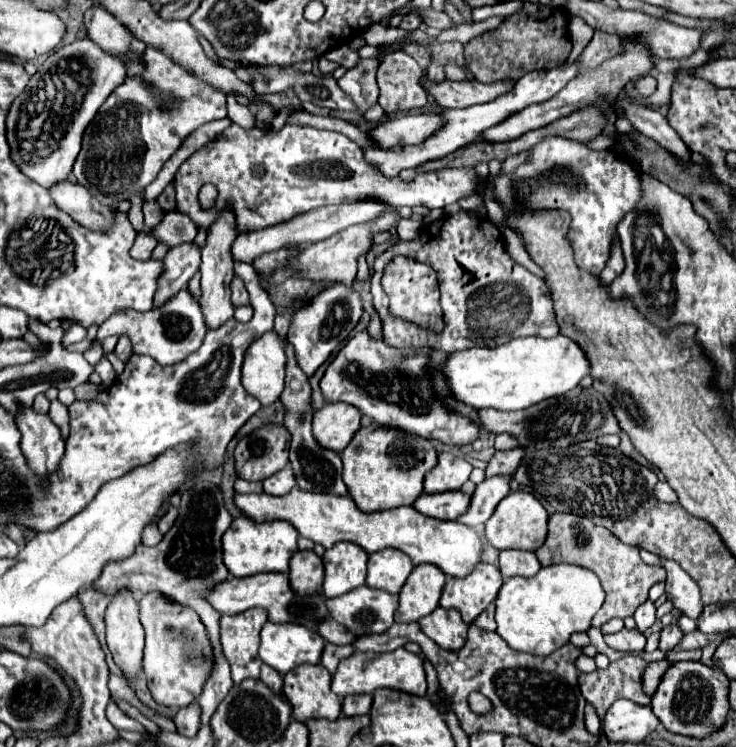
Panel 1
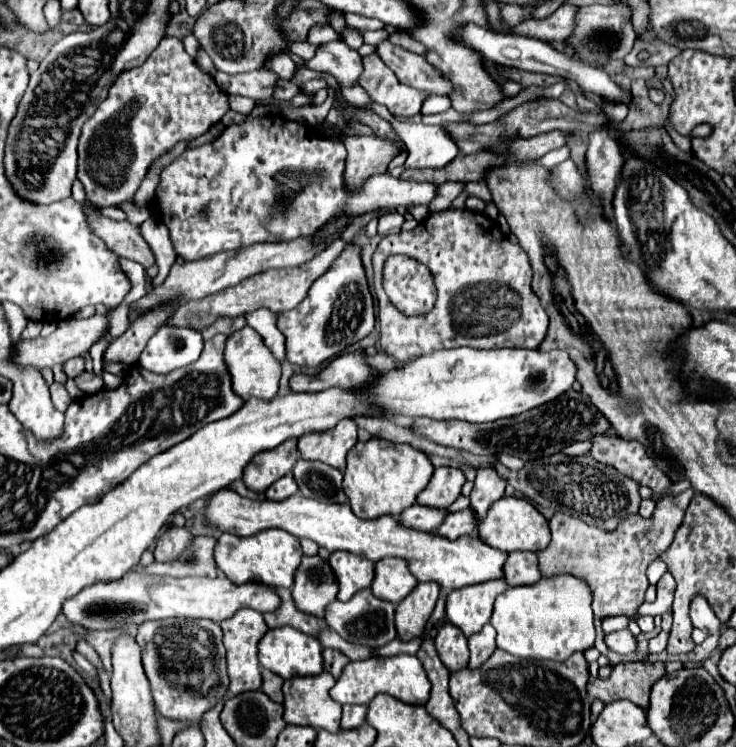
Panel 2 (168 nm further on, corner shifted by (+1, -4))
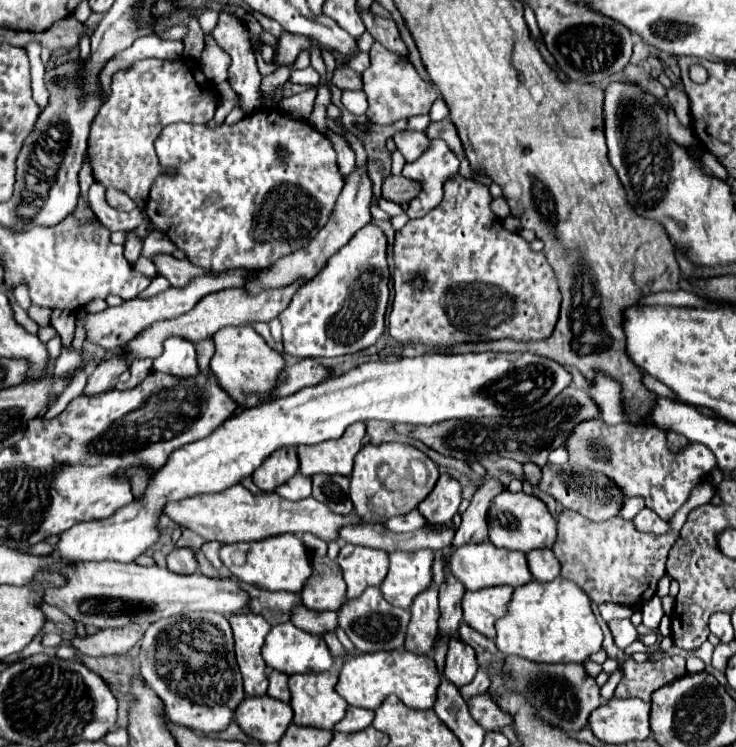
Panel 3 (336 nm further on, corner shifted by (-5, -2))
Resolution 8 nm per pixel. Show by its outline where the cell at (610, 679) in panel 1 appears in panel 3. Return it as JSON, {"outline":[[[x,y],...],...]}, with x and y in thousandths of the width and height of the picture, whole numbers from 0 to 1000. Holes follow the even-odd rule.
{"outline":[[[929,880],[880,882],[875,888],[851,882],[845,888],[845,898],[848,898],[848,906],[837,920],[837,933],[840,936],[867,933],[872,938],[883,938],[891,922],[932,904],[932,885]]]}

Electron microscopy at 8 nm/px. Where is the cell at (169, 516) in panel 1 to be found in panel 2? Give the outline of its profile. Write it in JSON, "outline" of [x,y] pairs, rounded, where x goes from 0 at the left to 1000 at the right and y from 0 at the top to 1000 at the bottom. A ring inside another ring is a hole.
{"outline":[[[226,705],[226,711],[217,716],[212,735],[209,735],[209,746],[212,751],[231,751],[239,748],[255,730],[258,730],[258,711],[253,705]]]}

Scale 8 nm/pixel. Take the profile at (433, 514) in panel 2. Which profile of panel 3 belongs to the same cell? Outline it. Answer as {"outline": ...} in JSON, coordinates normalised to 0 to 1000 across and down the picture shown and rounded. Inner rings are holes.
{"outline":[[[563,681],[552,689],[543,689],[543,692],[533,692],[527,695],[524,700],[524,708],[535,711],[535,714],[554,714],[554,711],[565,711],[565,708],[573,708],[579,703],[579,697],[571,692],[571,684]]]}

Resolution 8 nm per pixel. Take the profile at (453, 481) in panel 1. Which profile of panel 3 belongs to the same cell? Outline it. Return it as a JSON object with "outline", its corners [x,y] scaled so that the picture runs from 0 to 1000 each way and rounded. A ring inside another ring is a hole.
{"outline":[[[603,633],[603,636],[598,636],[590,657],[568,676],[568,684],[573,687],[573,692],[582,700],[598,703],[598,700],[614,697],[625,673],[628,673],[625,647]]]}

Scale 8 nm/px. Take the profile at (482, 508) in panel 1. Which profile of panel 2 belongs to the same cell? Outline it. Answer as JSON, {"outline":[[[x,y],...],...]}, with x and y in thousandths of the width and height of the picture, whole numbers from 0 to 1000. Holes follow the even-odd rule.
{"outline":[[[636,679],[630,684],[611,687],[592,711],[595,711],[595,716],[606,716],[609,722],[622,722],[628,716],[641,716],[649,708],[649,703],[652,703],[652,695]]]}

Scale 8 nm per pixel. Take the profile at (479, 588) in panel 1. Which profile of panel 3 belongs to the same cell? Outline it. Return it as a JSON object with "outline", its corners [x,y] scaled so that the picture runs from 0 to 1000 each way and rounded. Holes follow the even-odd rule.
{"outline":[[[674,786],[674,788],[649,788],[636,791],[628,805],[630,831],[641,837],[641,842],[658,847],[660,853],[674,853],[671,834],[688,823],[688,810],[696,802],[696,786]]]}

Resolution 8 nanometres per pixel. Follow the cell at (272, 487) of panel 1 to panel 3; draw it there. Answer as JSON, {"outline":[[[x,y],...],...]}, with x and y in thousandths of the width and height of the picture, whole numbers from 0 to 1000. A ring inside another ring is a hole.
{"outline":[[[402,633],[389,649],[380,649],[380,655],[375,655],[375,660],[394,671],[416,668],[424,663],[424,641],[413,639],[410,633]]]}

